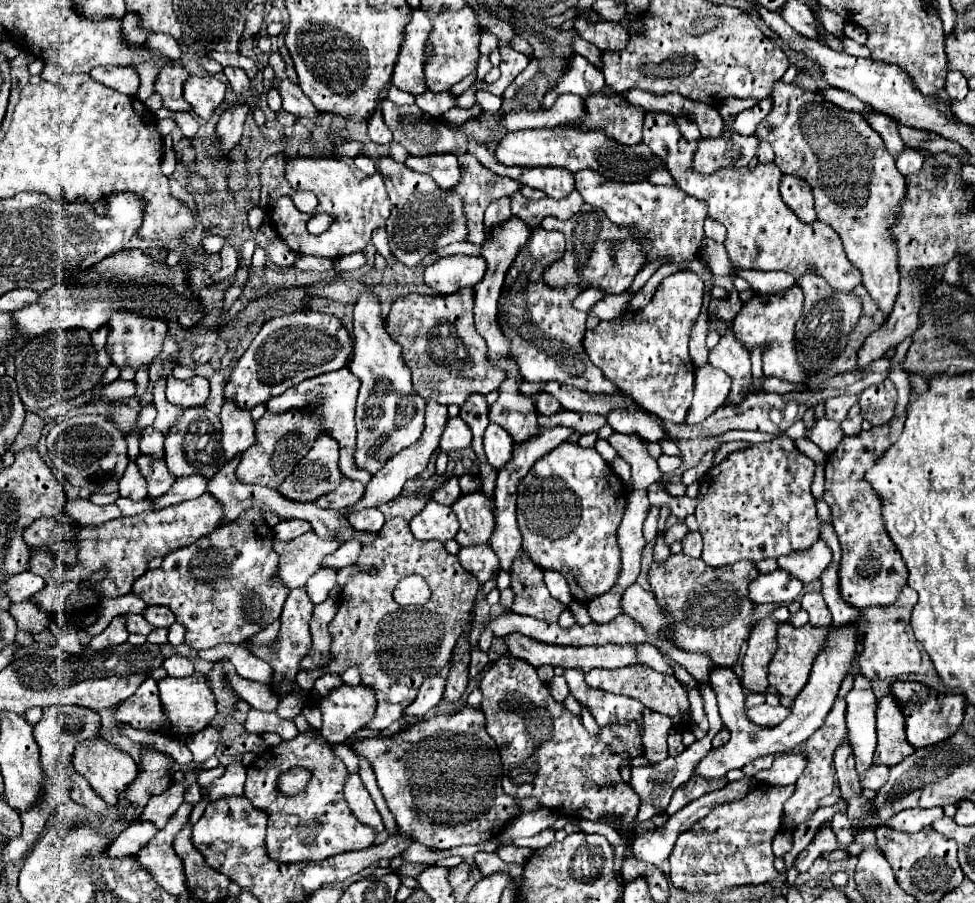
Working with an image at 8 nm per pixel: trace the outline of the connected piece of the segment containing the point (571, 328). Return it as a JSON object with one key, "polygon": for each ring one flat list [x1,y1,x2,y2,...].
{"polygon":[[531,230,529,242,517,254,513,266,507,270,505,286,499,298,499,324,507,338,511,338,511,356,519,364,519,372,529,382,561,382,581,388,591,394,621,394,601,370,589,362,583,350,583,334,587,314,571,306,573,298,583,290,581,286,551,288,543,282,543,270,565,252,565,236,557,230]]}

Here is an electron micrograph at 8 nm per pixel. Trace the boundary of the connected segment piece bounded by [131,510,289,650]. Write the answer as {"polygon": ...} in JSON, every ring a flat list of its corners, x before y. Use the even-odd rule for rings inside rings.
{"polygon":[[245,510,237,522,221,524,195,544,173,550,163,558,159,570,147,570,133,582,133,594,145,604,159,604,173,610,177,622,185,626,185,644,195,650,213,648,217,644,243,644,247,638,261,632,271,622,279,620,289,590,271,578,277,568,277,552,273,550,273,530,267,526,261,510]]}

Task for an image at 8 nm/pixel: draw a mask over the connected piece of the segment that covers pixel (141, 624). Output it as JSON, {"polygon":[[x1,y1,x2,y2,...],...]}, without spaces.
{"polygon":[[127,614,125,620,127,620,129,634,143,634,143,636,147,636,149,630,153,630,153,626,141,614]]}

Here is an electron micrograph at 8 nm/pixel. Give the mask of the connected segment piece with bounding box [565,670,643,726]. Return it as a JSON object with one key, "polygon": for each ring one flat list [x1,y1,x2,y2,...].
{"polygon":[[567,670,565,680,569,684,571,694,591,710,595,722,603,724,625,724,625,722,641,722,643,704,627,698,627,696,613,696,603,690,589,690,583,680,583,672]]}

